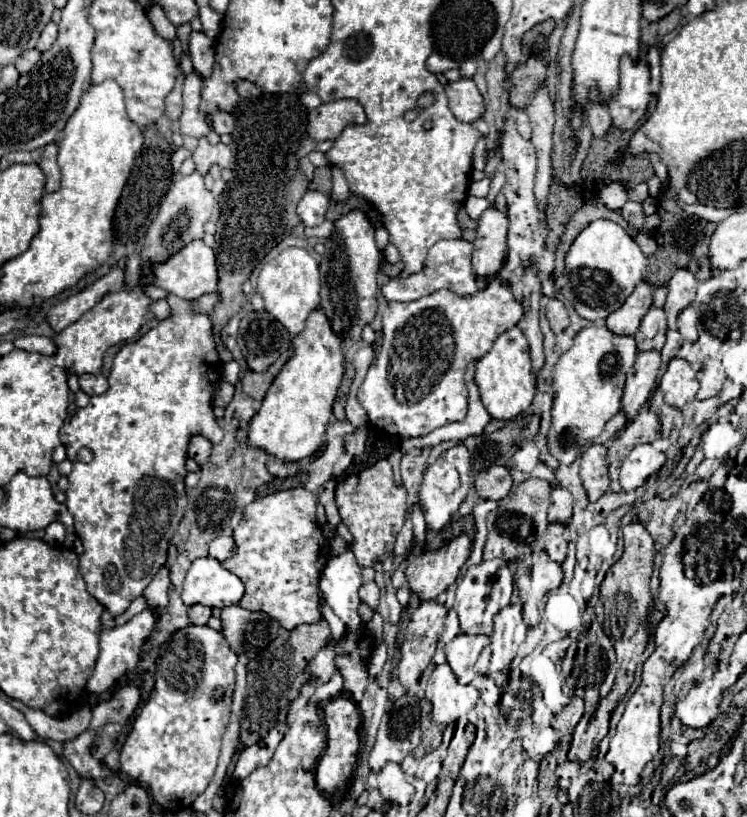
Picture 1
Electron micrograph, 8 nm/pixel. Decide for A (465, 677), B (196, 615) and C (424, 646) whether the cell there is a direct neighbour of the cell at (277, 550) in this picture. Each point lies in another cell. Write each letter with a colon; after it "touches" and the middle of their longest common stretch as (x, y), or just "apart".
A: apart
B: apart
C: apart

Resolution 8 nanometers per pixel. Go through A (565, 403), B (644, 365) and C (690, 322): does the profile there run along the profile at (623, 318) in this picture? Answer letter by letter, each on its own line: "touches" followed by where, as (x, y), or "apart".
A: touches (614, 331)
B: apart
C: apart

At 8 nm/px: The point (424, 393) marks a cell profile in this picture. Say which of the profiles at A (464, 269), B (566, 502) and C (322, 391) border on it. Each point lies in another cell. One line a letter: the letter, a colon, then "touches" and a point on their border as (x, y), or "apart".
A: touches (432, 293)
B: apart
C: apart

